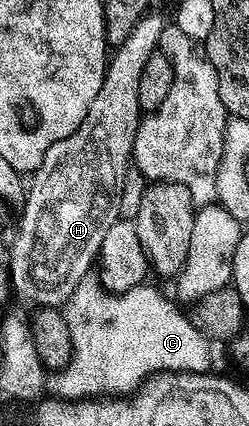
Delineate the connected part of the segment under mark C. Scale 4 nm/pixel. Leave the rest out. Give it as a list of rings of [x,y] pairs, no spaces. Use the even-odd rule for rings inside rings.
[[[88,276],[81,280],[81,284],[77,284],[77,288],[73,288],[73,292],[69,296],[69,300],[62,307],[61,313],[64,320],[69,324],[69,336],[73,336],[73,356],[71,362],[54,375],[55,379],[48,381],[45,386],[46,393],[58,398],[66,398],[68,400],[86,400],[96,398],[98,396],[125,396],[130,392],[134,392],[147,381],[153,374],[162,374],[165,370],[189,370],[198,374],[206,374],[212,369],[211,366],[211,347],[212,343],[208,337],[196,328],[191,322],[190,317],[185,313],[182,314],[165,295],[159,290],[154,290],[150,284],[135,286],[131,290],[122,292],[112,292],[104,287],[102,281],[98,277]]]

